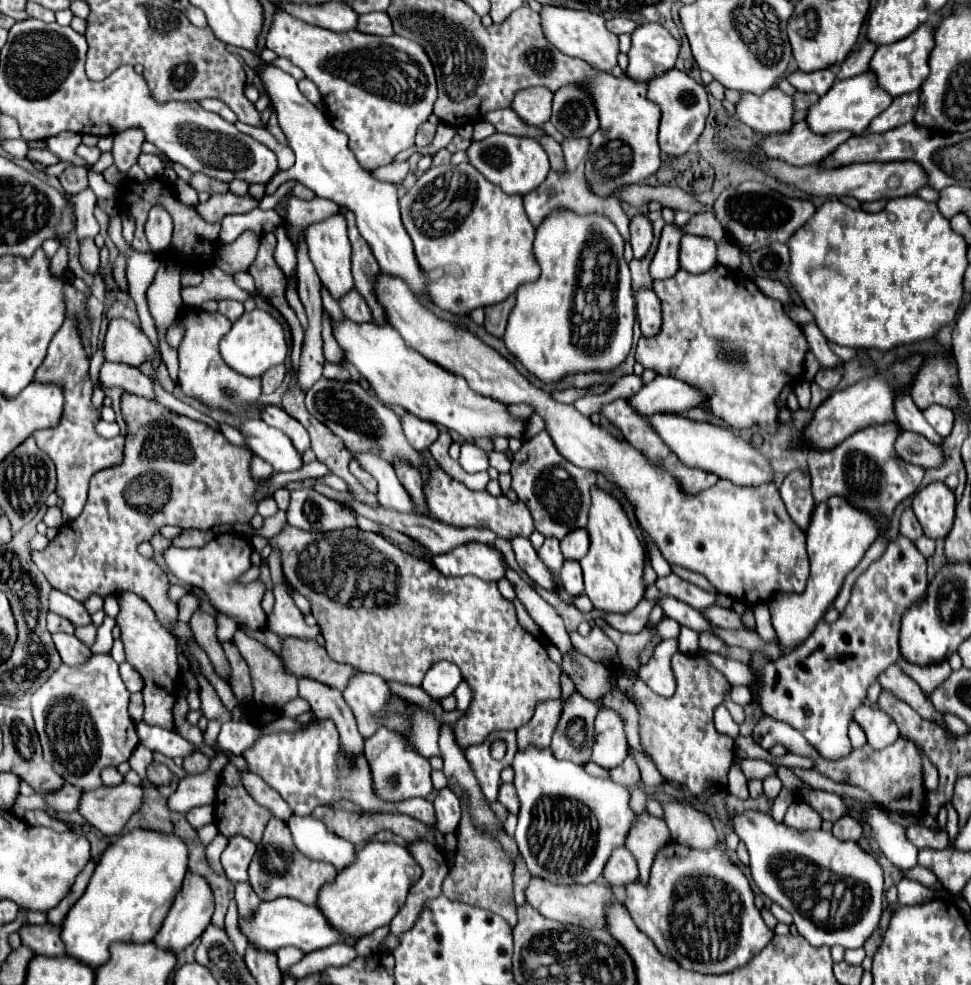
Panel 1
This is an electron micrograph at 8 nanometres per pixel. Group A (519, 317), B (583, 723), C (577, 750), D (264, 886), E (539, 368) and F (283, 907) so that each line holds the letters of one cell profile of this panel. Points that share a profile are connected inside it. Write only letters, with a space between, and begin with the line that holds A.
A E
B C
D
F

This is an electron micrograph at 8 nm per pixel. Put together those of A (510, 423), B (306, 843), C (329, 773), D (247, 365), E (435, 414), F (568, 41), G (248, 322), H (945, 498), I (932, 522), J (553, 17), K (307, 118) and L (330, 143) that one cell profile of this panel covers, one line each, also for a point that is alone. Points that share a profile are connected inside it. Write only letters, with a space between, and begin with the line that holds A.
A E
B
C
D G
F J
H I
K L

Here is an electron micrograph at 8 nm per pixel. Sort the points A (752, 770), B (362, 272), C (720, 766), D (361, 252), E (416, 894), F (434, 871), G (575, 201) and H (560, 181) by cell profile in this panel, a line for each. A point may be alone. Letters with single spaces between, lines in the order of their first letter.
A
B D
C
E F
G H

